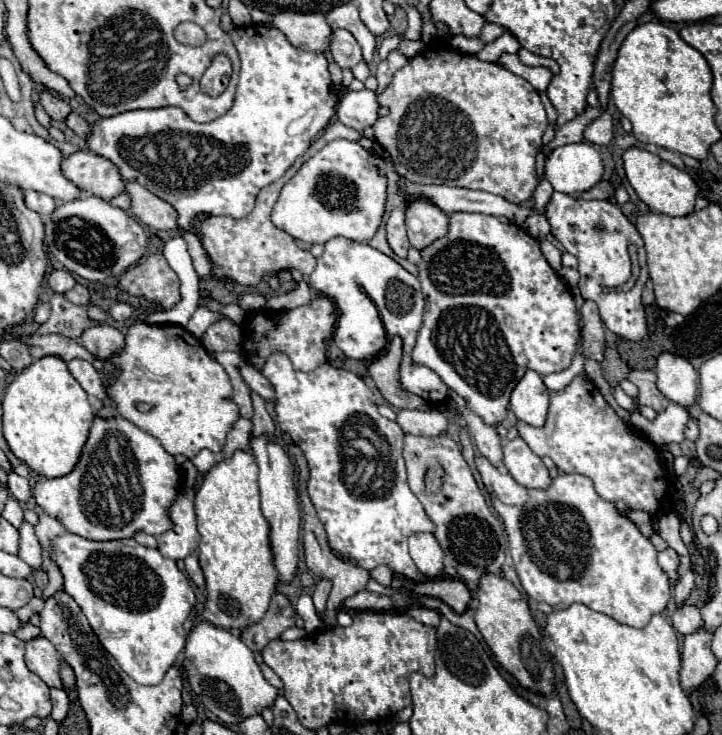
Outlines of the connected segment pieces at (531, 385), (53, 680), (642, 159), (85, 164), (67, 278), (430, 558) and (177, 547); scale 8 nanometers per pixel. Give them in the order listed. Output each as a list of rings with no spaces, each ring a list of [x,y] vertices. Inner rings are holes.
[[[526,370],[524,378],[516,384],[510,396],[510,410],[514,416],[530,426],[542,426],[548,414],[550,392],[542,382],[542,376],[534,370]]]
[[[36,638],[26,642],[26,666],[40,676],[48,688],[62,688],[60,680],[60,658],[56,648],[46,638]]]
[[[628,148],[622,156],[624,160],[624,172],[630,182],[630,186],[636,190],[638,198],[652,210],[668,216],[686,216],[694,210],[694,200],[698,194],[696,182],[690,178],[690,174],[678,170],[676,166],[662,160],[658,154],[652,154],[642,148]]]
[[[78,150],[62,160],[62,174],[80,190],[102,200],[110,200],[124,192],[124,180],[118,168],[88,150]]]
[[[54,270],[54,272],[48,274],[46,280],[48,280],[50,290],[56,292],[56,294],[62,294],[62,292],[74,288],[74,284],[76,284],[76,280],[72,278],[72,274],[66,272],[66,270]]]
[[[420,532],[410,536],[410,556],[416,568],[422,572],[422,576],[436,578],[442,572],[444,552],[432,534]]]
[[[182,488],[170,510],[172,528],[160,534],[158,550],[162,556],[172,560],[184,560],[194,554],[200,542],[200,534],[196,530],[196,514],[194,514],[194,490]]]

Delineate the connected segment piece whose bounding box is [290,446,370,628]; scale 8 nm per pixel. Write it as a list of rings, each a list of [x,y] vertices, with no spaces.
[[[292,446],[290,448],[290,458],[296,462],[298,496],[300,496],[300,504],[302,504],[302,510],[304,510],[304,552],[306,552],[306,564],[320,578],[332,580],[332,592],[330,592],[330,598],[328,598],[328,608],[326,608],[326,618],[324,618],[324,624],[330,628],[330,626],[336,626],[336,612],[340,608],[340,602],[344,598],[348,598],[348,596],[364,590],[366,588],[366,582],[370,580],[370,572],[364,570],[364,568],[358,568],[356,564],[348,564],[348,562],[340,560],[334,552],[330,552],[330,546],[328,546],[328,540],[326,540],[326,530],[322,528],[322,522],[318,520],[316,510],[310,504],[310,498],[306,494],[306,482],[308,482],[308,464],[306,464],[306,458],[300,452],[298,446]]]

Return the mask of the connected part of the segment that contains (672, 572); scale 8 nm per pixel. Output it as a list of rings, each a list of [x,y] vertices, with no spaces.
[[[672,548],[658,554],[658,564],[664,568],[664,572],[670,576],[670,582],[676,582],[676,568],[678,568],[678,556]]]

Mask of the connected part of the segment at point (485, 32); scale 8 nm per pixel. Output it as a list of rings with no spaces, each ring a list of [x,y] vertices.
[[[486,22],[481,31],[480,38],[482,38],[484,42],[492,42],[492,40],[496,40],[496,38],[499,38],[504,32],[505,29],[500,25]]]

